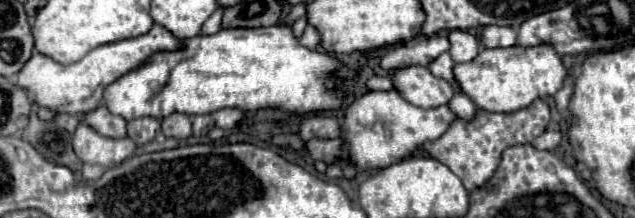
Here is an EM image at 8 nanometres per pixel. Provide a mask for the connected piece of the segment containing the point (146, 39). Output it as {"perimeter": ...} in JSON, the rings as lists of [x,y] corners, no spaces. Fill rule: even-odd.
{"perimeter":[[[155,24],[151,32],[143,36],[103,44],[91,50],[83,60],[75,64],[67,64],[67,66],[55,62],[53,58],[45,54],[33,52],[31,60],[23,66],[23,72],[17,74],[17,84],[23,90],[35,92],[35,102],[39,106],[51,108],[55,112],[65,112],[65,114],[83,114],[87,112],[87,108],[95,108],[95,104],[101,104],[103,90],[115,80],[119,80],[121,76],[125,76],[129,70],[137,70],[141,64],[147,62],[147,58],[151,58],[157,52],[175,52],[179,48],[183,48],[181,38],[173,36],[167,28]]]}

